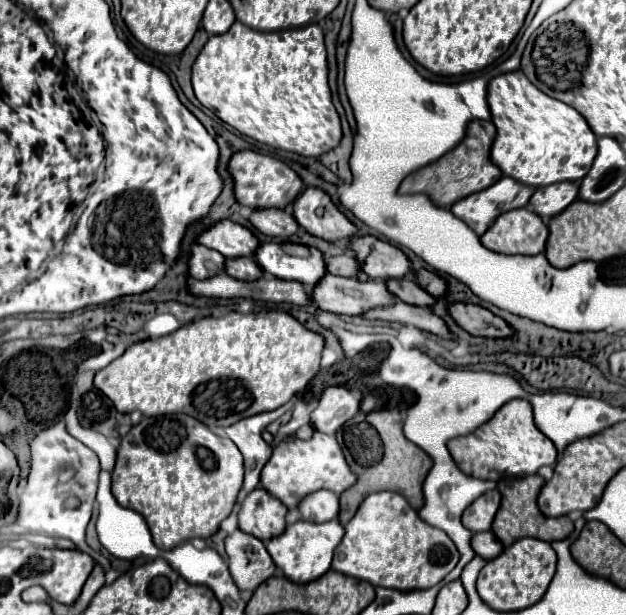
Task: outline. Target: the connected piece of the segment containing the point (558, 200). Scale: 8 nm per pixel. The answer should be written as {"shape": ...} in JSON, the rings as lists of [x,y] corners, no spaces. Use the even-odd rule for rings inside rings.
{"shape":[[[564,181],[536,189],[536,193],[530,199],[530,205],[540,217],[551,219],[554,215],[562,213],[576,197],[578,197],[578,183]]]}

